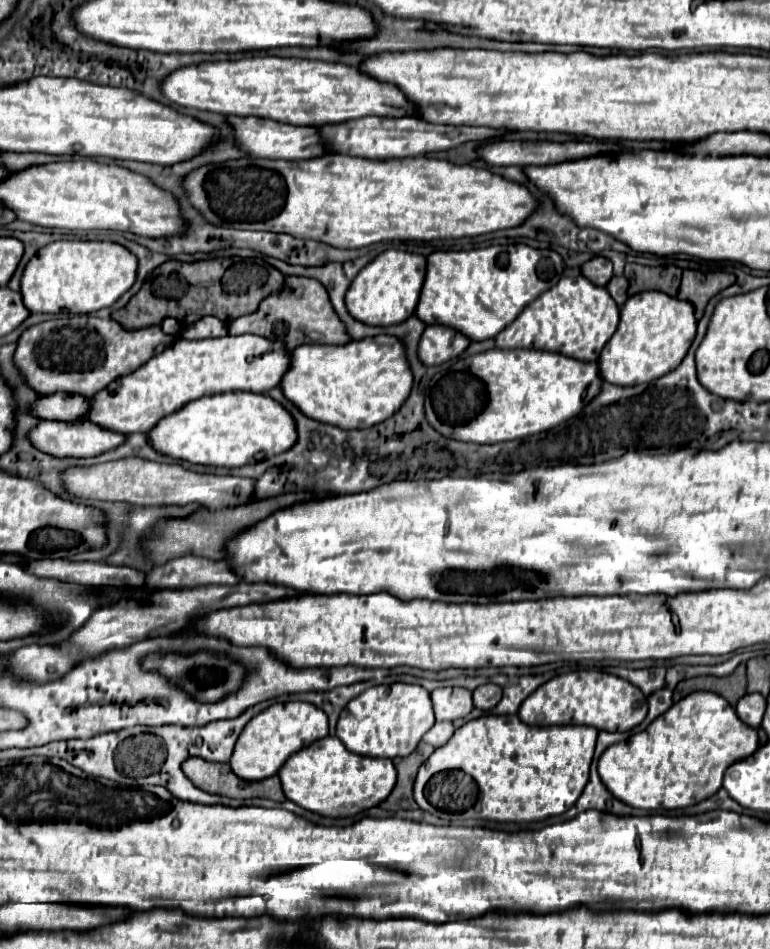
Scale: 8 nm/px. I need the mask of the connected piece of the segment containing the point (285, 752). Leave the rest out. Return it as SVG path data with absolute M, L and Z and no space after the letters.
M286 702L272 704L258 716L254 716L242 730L234 754L230 758L232 772L242 780L264 780L282 768L282 764L304 746L328 736L326 714L308 702Z

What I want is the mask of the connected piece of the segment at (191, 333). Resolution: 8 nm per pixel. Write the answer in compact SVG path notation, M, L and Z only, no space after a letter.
M204 316L194 326L186 328L182 336L188 340L200 340L200 338L218 338L218 336L224 336L224 332L226 332L226 324L222 320L214 316Z

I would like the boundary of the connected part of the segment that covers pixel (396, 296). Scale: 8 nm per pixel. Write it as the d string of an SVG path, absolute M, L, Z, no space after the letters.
M400 250L382 252L370 264L366 264L352 280L344 298L348 314L370 326L390 326L404 322L416 310L418 296L424 284L424 274L426 274L424 256Z

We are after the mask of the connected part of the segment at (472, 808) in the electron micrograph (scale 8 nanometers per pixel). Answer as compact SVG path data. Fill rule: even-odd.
M490 714L490 716L482 716L482 718L476 718L476 720L470 720L470 722L466 722L464 726L460 726L454 732L454 736L448 740L448 744L438 748L422 764L422 768L420 768L420 772L416 776L416 784L414 784L414 800L424 812L430 812L430 814L434 814L438 818L444 818L444 820L450 820L450 822L454 820L454 816L460 818L460 820L482 818L482 820L492 820L492 822L536 822L536 820L544 820L548 816L562 814L562 812L566 812L568 808L574 806L574 802L580 798L580 794L582 794L582 790L584 790L584 786L588 782L588 768L590 768L590 762L592 762L592 756L594 756L596 736L598 736L598 730L592 728L592 726L546 726L546 728L540 726L538 728L538 726L524 724L518 716L496 716L496 714Z

